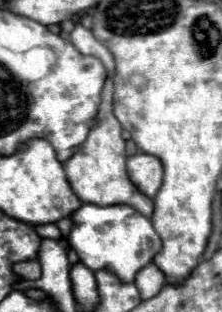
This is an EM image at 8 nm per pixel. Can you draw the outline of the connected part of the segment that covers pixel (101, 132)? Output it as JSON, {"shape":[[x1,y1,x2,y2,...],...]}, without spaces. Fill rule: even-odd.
{"shape":[[107,79,103,87,103,101,99,107,99,123,83,143,83,147,65,163,65,173,71,189,81,199,81,203,95,203,95,205,117,205,127,203,135,207,145,217,153,215,153,201,137,191,137,187,131,183,125,167,125,139,121,137,121,123,113,115,113,81]]}

